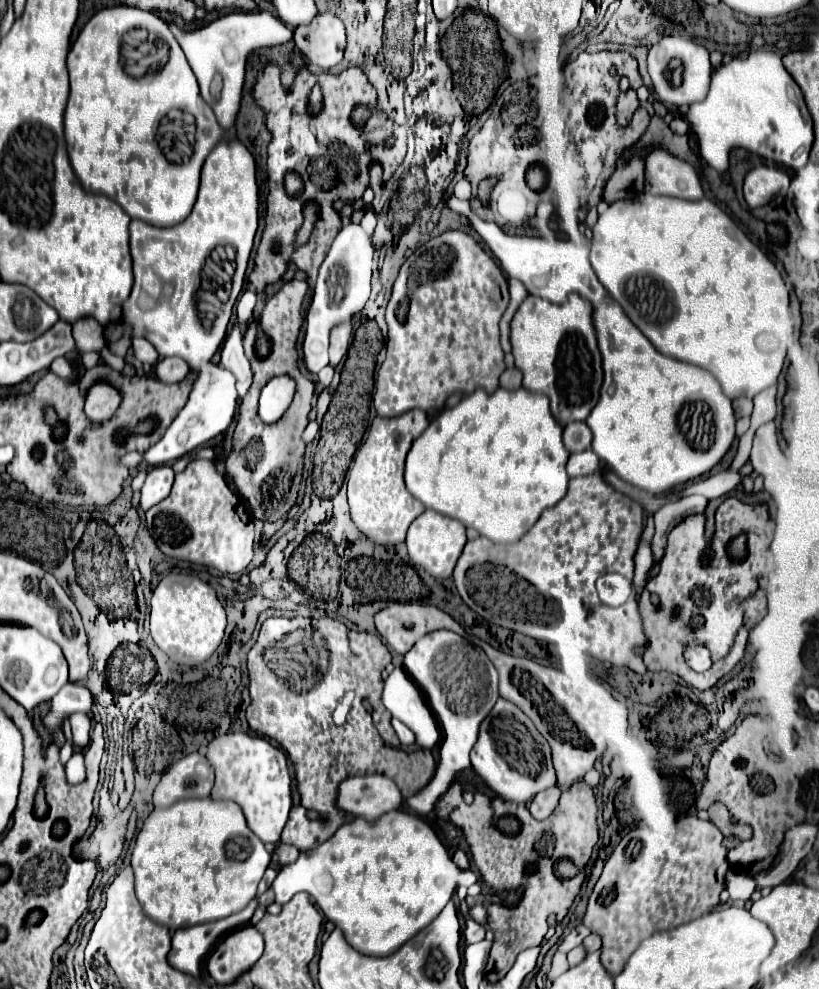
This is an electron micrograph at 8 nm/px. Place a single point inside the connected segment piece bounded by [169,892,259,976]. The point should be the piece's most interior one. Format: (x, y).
(190, 946)

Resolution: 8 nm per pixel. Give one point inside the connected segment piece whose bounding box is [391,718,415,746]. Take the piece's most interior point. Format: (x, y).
(405, 735)

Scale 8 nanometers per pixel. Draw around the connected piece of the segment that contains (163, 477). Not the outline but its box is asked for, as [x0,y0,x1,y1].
[141,464,173,510]

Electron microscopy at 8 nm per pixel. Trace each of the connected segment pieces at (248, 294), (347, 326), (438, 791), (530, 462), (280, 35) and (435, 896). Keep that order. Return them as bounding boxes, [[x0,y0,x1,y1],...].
[[235,290,257,324],[329,322,353,366],[405,630,499,816],[405,388,569,544],[167,12,293,128],[271,810,459,956]]

